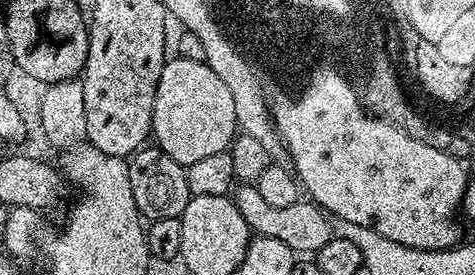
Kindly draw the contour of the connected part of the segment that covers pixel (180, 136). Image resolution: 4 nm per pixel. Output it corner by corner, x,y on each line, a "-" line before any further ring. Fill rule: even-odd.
177,55
176,60
169,59
162,70
162,78
158,78
158,90
154,94
154,110
152,111
151,135
156,136
155,143
174,162
182,165
190,165
201,158
207,158
210,154
218,154
225,151
231,145
238,132
238,125
234,118
234,98
226,82
210,70
210,66
203,60
188,60

